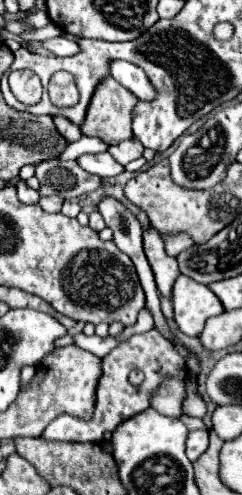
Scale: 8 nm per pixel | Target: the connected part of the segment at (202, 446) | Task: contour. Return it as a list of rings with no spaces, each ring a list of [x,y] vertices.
[[[194,430],[188,434],[186,440],[186,456],[190,462],[196,462],[200,454],[204,454],[208,448],[208,430]]]

